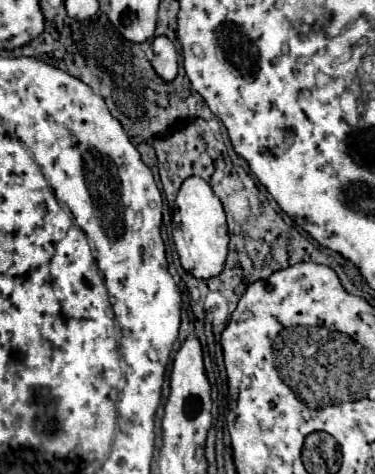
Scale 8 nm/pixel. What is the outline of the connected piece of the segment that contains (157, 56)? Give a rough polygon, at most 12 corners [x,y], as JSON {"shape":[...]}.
{"shape":[[167,36],[153,40],[151,64],[167,82],[177,76],[177,50]]}

